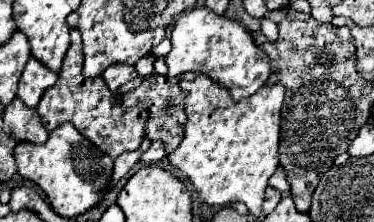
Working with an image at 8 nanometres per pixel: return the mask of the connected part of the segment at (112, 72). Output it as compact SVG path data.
M118 63L118 67L108 67L108 69L102 73L102 77L104 77L108 89L114 93L120 85L136 79L136 77L138 77L138 71L136 71L134 65L124 65L124 63L120 65L120 63Z

